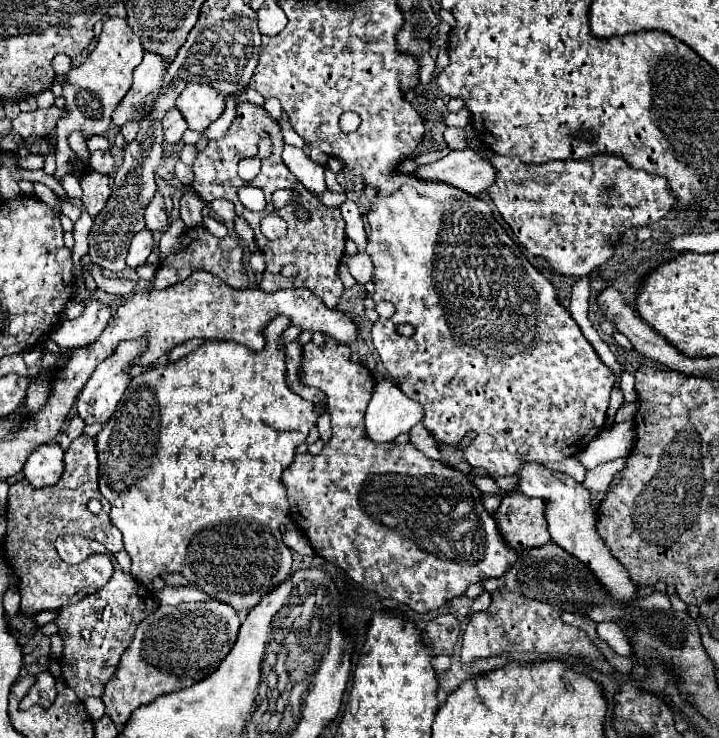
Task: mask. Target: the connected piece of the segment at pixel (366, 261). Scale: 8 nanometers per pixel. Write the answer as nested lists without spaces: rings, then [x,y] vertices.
[[[357,251],[356,254],[352,256],[345,252],[341,262],[349,266],[351,275],[355,277],[355,281],[357,281],[359,285],[365,285],[365,283],[371,281],[373,263],[365,251]]]

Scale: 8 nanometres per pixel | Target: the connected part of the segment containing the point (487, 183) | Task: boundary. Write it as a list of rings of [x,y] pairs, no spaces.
[[[483,143],[479,149],[481,151],[451,151],[437,163],[421,165],[417,173],[419,177],[427,177],[429,181],[447,181],[471,195],[479,195],[487,191],[497,177],[497,171],[489,161],[489,155],[493,151]]]

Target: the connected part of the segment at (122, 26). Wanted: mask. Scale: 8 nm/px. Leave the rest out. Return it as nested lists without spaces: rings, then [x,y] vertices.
[[[111,17],[105,21],[103,31],[97,39],[95,49],[89,53],[87,61],[79,67],[73,67],[67,75],[67,83],[63,85],[63,97],[67,115],[59,119],[57,125],[57,171],[55,181],[59,183],[65,175],[75,170],[76,158],[67,143],[67,135],[79,131],[83,135],[105,135],[111,125],[111,113],[119,105],[119,101],[125,97],[125,93],[131,87],[131,73],[143,59],[143,47],[139,37],[131,33],[131,27],[125,19]]]

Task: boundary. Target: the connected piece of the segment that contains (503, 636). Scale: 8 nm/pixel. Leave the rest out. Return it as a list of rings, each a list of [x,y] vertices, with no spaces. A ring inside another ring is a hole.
[[[491,593],[493,601],[489,609],[477,611],[471,615],[469,625],[463,635],[463,651],[461,661],[473,661],[479,657],[491,657],[501,655],[509,645],[515,645],[517,651],[535,651],[539,655],[549,657],[567,657],[567,655],[581,655],[587,659],[593,667],[601,671],[611,671],[611,665],[603,659],[603,655],[593,647],[589,637],[571,625],[565,625],[559,617],[559,609],[553,605],[547,605],[543,601],[527,599],[521,593]]]

